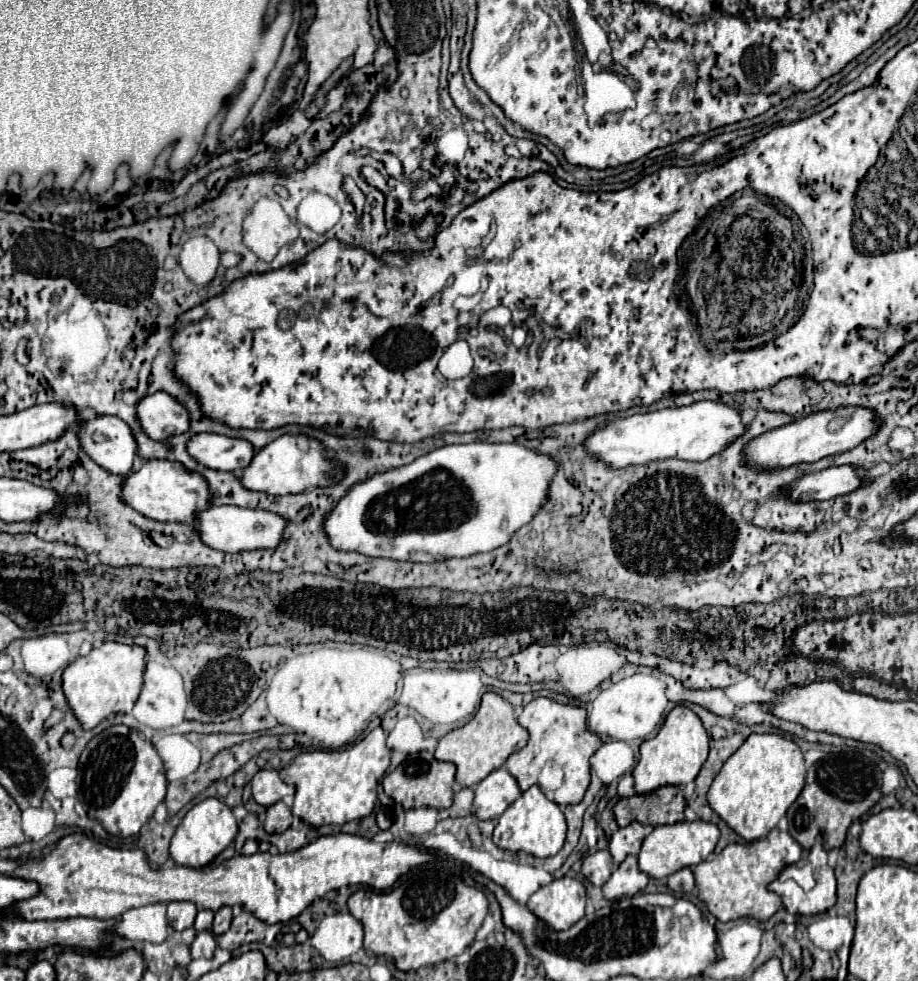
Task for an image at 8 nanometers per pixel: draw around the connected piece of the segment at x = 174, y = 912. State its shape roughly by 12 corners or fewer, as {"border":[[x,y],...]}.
{"border":[[169,902],[167,918],[177,932],[191,928],[193,902]]}

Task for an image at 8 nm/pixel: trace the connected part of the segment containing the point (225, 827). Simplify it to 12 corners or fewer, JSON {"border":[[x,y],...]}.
{"border":[[219,798],[195,804],[171,838],[177,866],[211,864],[237,836]]}

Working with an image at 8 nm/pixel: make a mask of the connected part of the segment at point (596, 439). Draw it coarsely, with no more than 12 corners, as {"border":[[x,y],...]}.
{"border":[[703,400],[609,420],[583,440],[613,470],[703,462],[743,434]]}

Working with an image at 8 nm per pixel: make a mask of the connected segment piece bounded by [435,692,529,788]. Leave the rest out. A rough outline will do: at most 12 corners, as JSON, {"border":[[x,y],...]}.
{"border":[[483,694],[435,758],[471,788],[527,744],[513,706]]}

